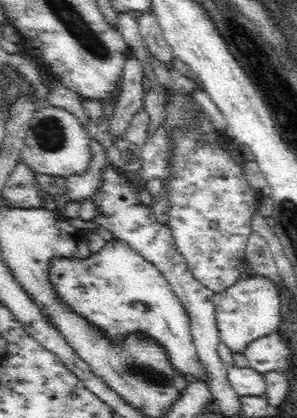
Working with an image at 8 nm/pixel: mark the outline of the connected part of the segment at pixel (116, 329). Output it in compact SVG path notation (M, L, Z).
M114 236L112 241L100 241L100 245L90 249L90 255L84 259L52 257L48 279L59 299L100 328L112 342L123 342L128 336L144 334L166 349L173 367L184 377L209 383L207 369L197 355L186 308L163 273L142 254L136 253L132 245Z

